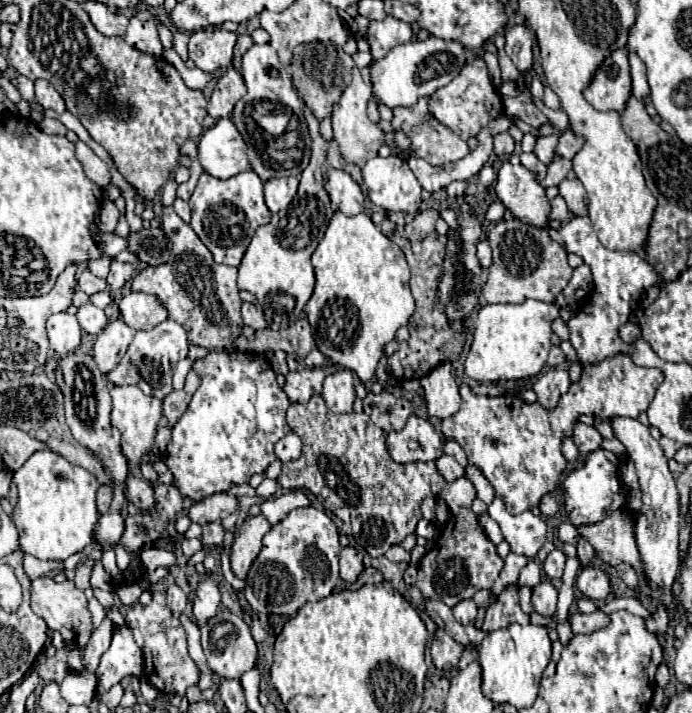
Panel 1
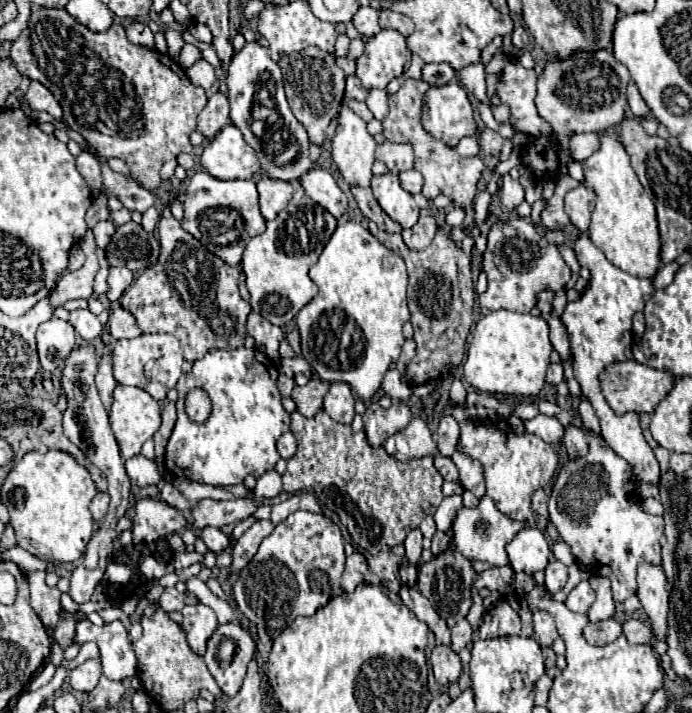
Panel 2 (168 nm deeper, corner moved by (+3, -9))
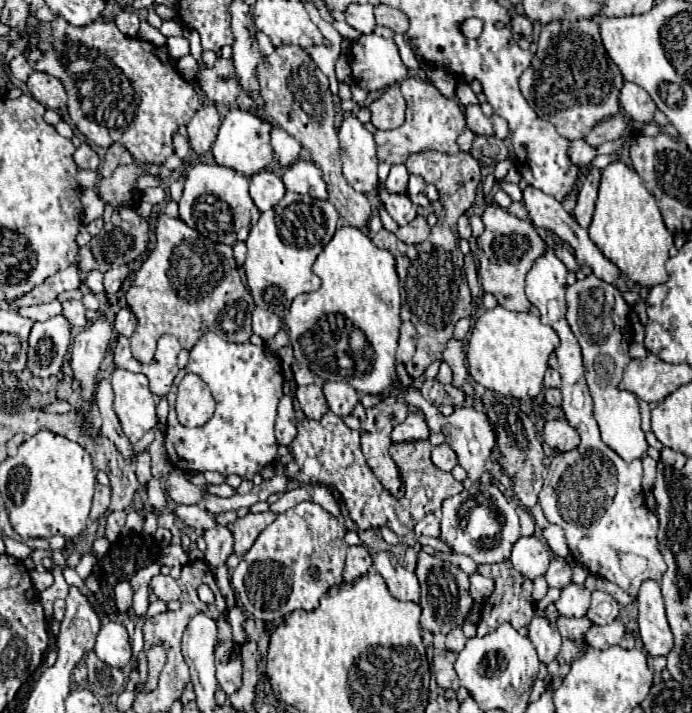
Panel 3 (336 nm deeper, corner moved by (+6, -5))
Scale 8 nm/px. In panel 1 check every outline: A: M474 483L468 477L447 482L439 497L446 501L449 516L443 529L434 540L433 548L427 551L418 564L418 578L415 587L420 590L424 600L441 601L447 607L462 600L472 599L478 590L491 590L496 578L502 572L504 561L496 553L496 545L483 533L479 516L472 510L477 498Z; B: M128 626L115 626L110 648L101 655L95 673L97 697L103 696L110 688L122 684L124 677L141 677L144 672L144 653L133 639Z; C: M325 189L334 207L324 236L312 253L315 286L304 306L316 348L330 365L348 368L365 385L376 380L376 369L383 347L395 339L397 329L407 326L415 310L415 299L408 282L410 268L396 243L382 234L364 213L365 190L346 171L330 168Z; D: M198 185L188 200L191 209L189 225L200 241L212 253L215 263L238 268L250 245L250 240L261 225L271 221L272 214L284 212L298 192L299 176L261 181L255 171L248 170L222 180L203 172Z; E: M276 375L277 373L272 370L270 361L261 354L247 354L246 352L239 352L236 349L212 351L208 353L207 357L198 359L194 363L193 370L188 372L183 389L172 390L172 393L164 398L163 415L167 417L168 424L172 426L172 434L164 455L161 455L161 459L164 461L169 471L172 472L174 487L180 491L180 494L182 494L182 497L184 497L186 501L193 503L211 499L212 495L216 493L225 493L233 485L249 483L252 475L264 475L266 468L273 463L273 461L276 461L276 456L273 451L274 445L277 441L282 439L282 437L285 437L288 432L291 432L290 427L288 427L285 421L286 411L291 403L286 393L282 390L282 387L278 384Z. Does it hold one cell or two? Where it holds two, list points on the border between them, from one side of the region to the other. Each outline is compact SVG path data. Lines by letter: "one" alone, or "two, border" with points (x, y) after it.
A: one
B: one
C: two, border (334, 210), (341, 210), (347, 216), (363, 212)
D: two, border (264, 182), (264, 202), (272, 213)
E: two, border (192, 370), (197, 374), (200, 382), (183, 413), (172, 426)

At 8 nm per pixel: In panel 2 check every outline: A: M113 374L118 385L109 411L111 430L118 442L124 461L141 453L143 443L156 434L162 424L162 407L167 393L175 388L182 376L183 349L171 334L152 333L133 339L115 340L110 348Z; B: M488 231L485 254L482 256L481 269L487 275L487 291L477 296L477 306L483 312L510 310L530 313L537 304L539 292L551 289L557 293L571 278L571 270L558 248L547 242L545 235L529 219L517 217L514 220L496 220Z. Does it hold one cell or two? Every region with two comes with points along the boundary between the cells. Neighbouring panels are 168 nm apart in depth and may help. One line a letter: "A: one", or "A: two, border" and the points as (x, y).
A: two, border (118, 384), (123, 383), (141, 387), (161, 403)
B: one

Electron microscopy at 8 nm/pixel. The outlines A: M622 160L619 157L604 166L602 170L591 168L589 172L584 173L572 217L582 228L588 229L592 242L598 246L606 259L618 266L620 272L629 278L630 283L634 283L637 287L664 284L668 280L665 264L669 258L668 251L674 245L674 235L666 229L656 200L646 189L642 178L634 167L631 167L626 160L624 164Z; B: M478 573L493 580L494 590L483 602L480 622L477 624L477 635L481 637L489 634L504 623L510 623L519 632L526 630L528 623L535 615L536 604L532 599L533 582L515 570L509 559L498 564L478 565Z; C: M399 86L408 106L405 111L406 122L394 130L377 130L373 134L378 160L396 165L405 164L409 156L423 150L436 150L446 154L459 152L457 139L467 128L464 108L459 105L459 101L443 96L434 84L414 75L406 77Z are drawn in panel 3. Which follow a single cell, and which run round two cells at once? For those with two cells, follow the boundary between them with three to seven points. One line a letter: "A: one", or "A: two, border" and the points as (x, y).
A: two, border (601, 170), (593, 214), (588, 229)
B: one
C: one

